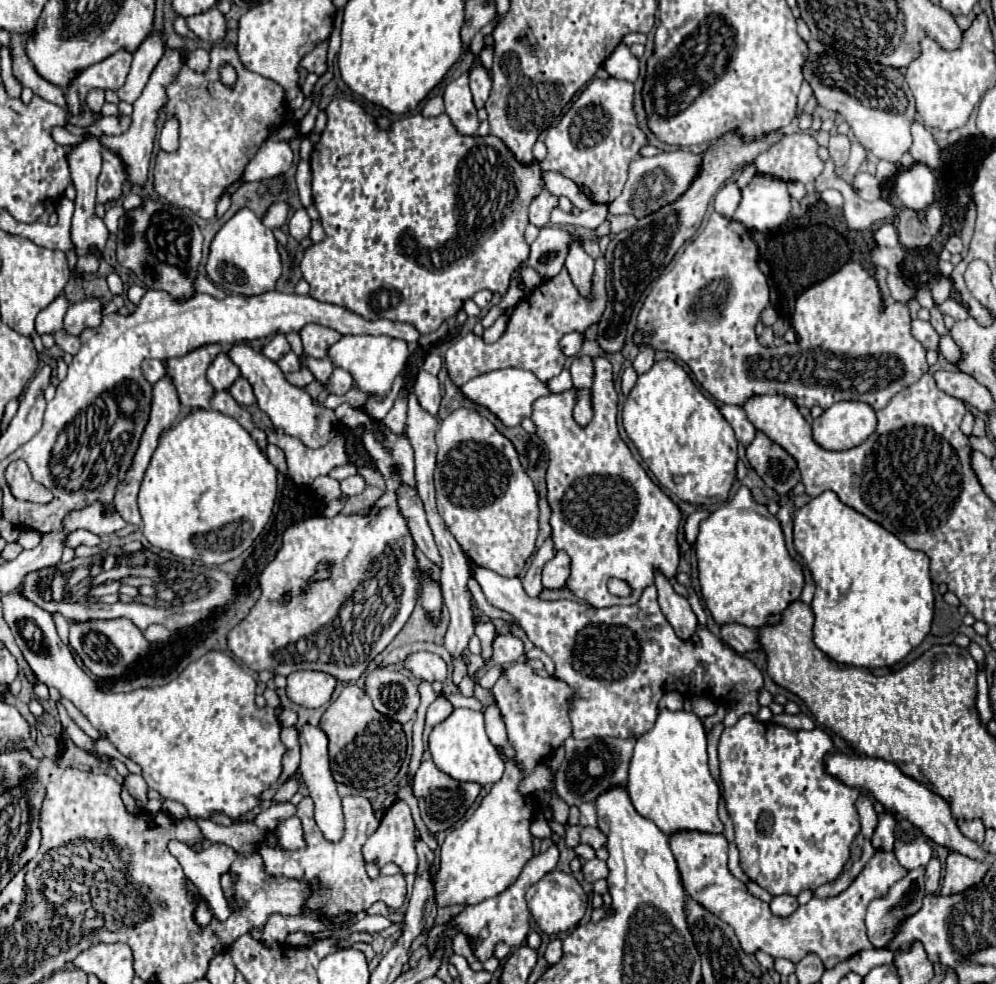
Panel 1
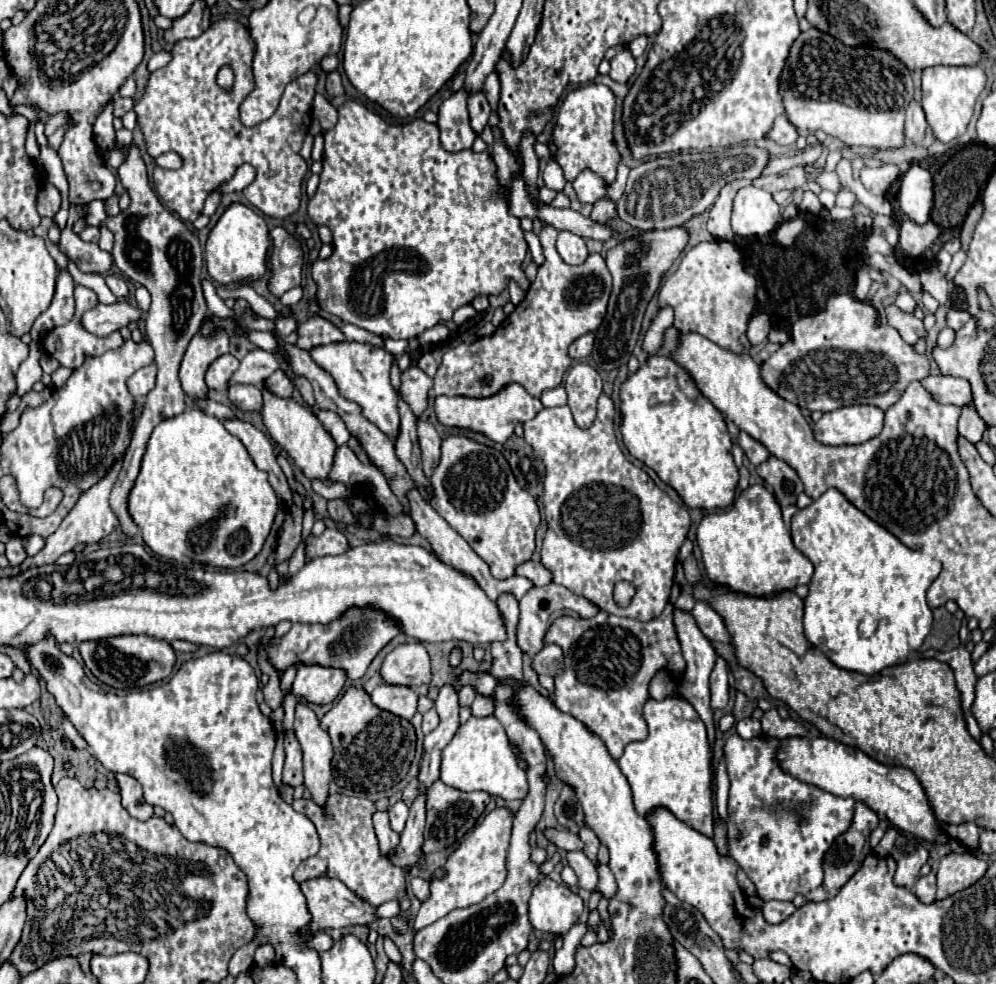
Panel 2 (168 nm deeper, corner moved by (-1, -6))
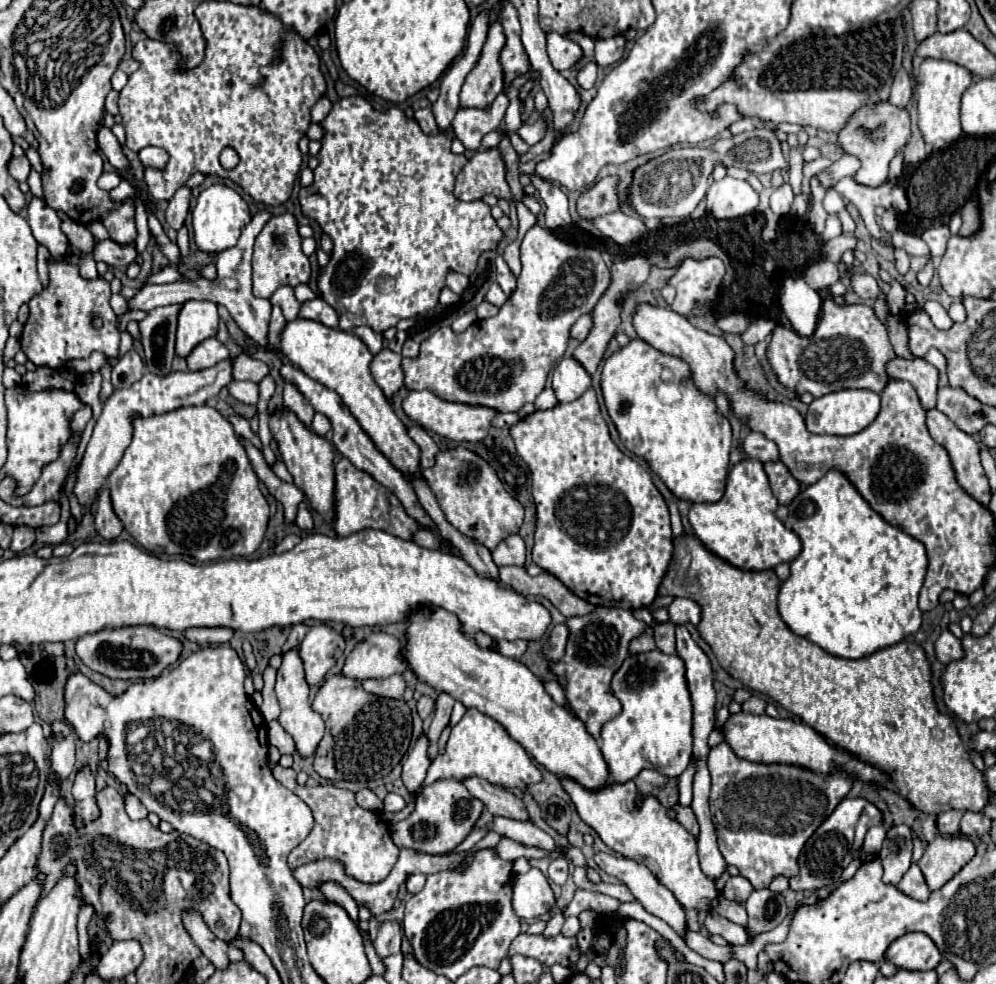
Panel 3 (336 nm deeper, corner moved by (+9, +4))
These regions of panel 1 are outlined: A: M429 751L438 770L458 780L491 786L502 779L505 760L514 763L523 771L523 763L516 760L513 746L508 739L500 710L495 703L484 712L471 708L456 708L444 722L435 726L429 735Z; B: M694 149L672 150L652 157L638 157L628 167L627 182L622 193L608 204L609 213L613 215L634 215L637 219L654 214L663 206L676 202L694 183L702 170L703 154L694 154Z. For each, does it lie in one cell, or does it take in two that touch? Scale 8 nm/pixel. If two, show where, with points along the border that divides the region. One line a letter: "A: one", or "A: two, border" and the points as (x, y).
A: two, border (483, 712), (486, 735), (505, 759)
B: one

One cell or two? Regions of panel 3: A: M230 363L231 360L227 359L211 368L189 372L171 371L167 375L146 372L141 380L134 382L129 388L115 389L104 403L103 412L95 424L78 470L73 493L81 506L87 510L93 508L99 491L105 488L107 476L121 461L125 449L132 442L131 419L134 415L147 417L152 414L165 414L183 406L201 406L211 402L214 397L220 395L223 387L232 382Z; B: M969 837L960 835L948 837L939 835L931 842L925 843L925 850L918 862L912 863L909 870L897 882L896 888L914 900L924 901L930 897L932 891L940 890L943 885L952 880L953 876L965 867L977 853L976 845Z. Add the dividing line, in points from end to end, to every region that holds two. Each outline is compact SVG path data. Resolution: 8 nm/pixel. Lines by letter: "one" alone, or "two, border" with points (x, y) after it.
A: one
B: two, border (916, 862), (924, 880), (932, 890)

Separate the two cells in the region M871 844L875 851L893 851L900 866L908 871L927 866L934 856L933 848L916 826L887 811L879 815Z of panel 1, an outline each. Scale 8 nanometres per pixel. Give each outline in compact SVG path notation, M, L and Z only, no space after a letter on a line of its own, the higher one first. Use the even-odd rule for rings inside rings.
M885 812L879 815L879 820L876 825L876 831L872 835L871 844L875 851L881 852L893 851L895 842L895 826L897 826L898 818L892 815L891 812Z
M898 818L894 835L893 854L896 855L900 866L908 871L927 866L934 856L933 848L916 826L908 820Z

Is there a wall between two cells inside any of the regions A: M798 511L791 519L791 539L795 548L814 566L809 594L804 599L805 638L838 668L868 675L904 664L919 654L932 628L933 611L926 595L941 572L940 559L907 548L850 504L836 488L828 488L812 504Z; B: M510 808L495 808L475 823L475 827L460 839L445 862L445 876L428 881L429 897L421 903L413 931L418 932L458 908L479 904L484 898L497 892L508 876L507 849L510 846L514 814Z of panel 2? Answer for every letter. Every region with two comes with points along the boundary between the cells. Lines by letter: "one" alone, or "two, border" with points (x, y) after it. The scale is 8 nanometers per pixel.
A: one
B: one

